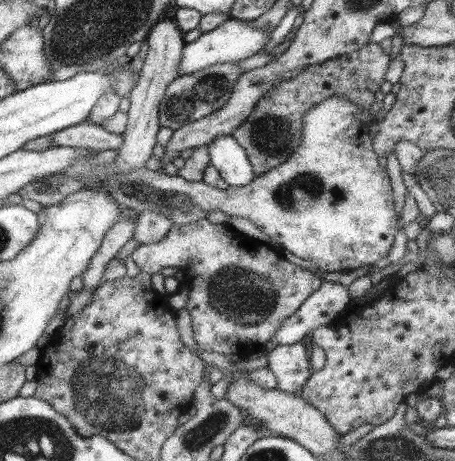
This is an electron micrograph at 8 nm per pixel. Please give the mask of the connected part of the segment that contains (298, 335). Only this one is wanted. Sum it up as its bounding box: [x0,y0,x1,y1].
[271,281,350,346]

